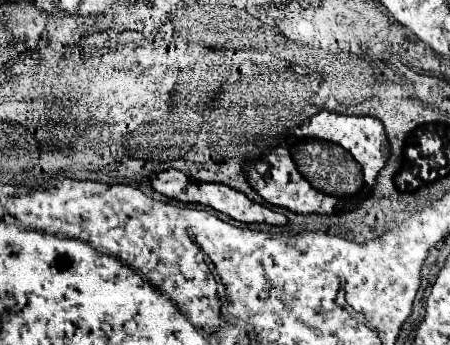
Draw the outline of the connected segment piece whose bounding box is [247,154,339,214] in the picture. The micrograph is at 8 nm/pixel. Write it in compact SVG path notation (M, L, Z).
M267 154L265 162L249 164L247 176L249 176L251 186L257 190L257 194L273 206L281 206L281 208L287 208L287 210L297 212L297 214L333 214L335 208L339 208L339 200L313 188L301 176L295 162L287 160L285 154Z

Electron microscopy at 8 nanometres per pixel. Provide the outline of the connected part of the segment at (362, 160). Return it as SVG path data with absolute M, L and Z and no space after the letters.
M319 112L309 122L317 122L317 128L337 128L337 144L341 148L351 150L351 156L355 156L355 160L365 168L365 176L369 176L369 188L373 188L379 176L377 172L383 170L383 166L387 164L387 156L391 152L381 122L371 116L343 116L335 112Z

